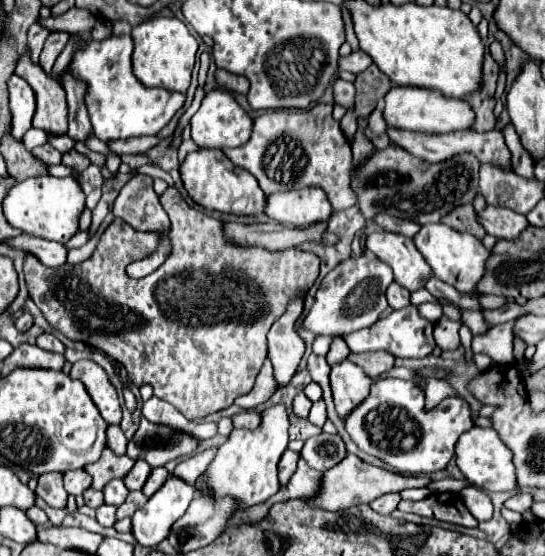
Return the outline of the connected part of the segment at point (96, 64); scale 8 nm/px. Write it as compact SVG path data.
M111 36L103 42L87 42L87 48L73 58L73 74L87 82L85 104L93 124L93 132L99 140L133 138L133 136L157 136L175 112L183 106L185 94L169 92L163 88L143 86L131 72L131 36Z

